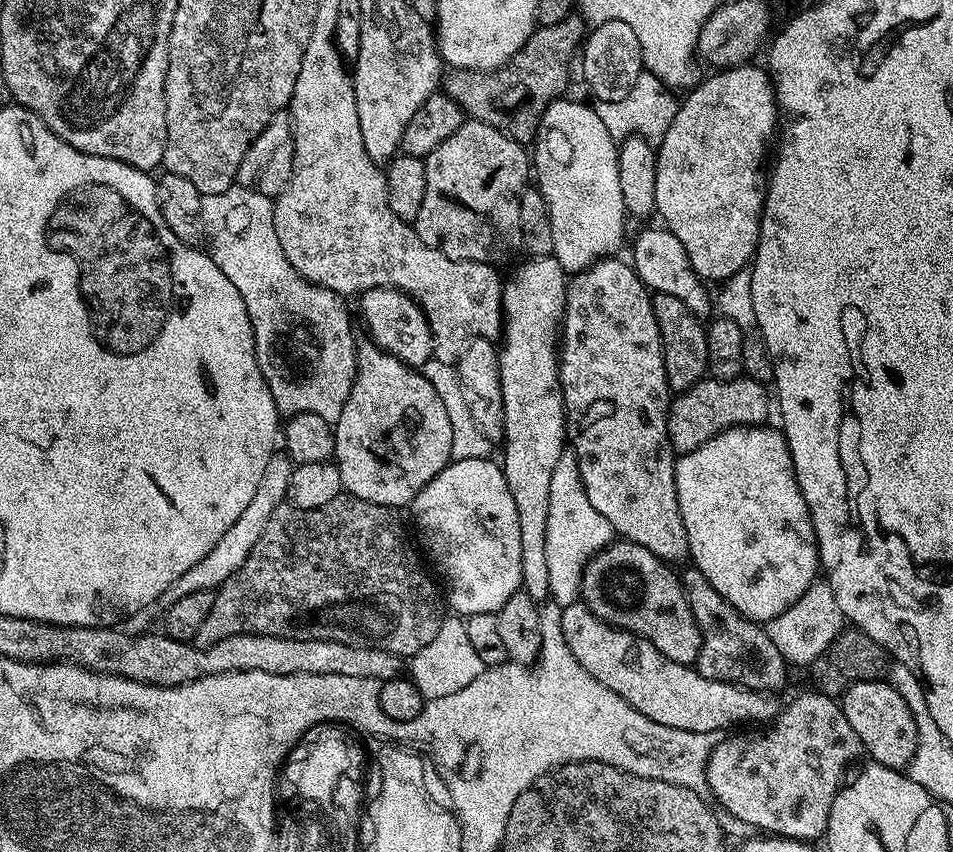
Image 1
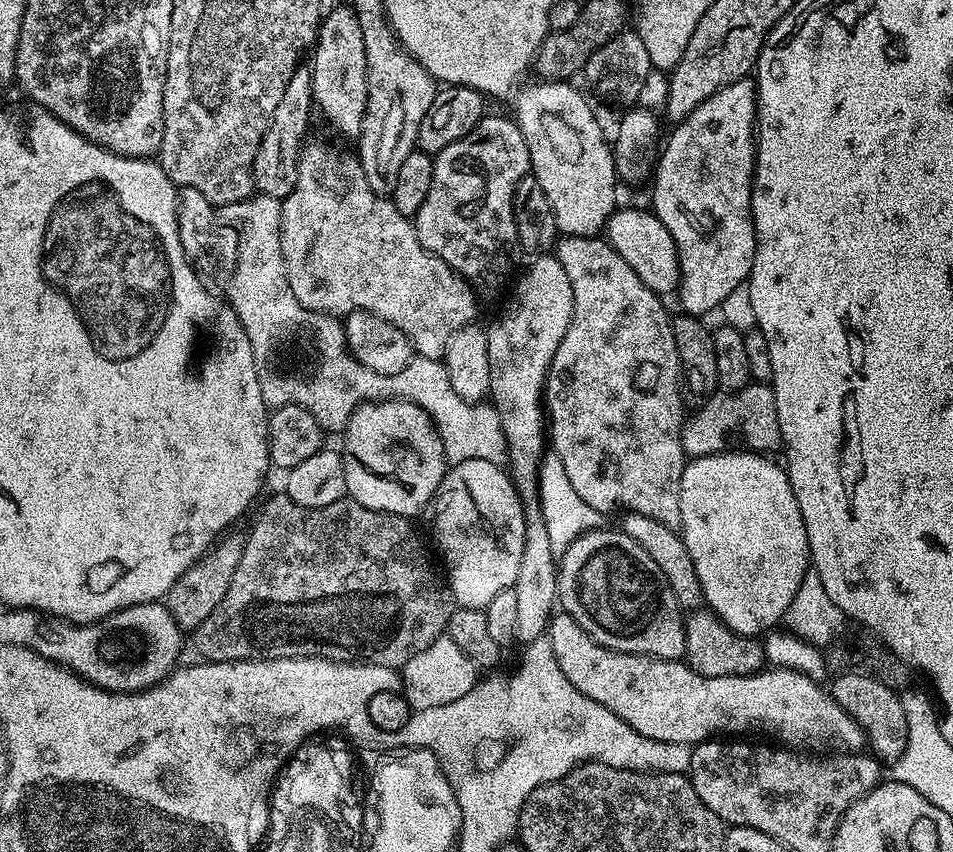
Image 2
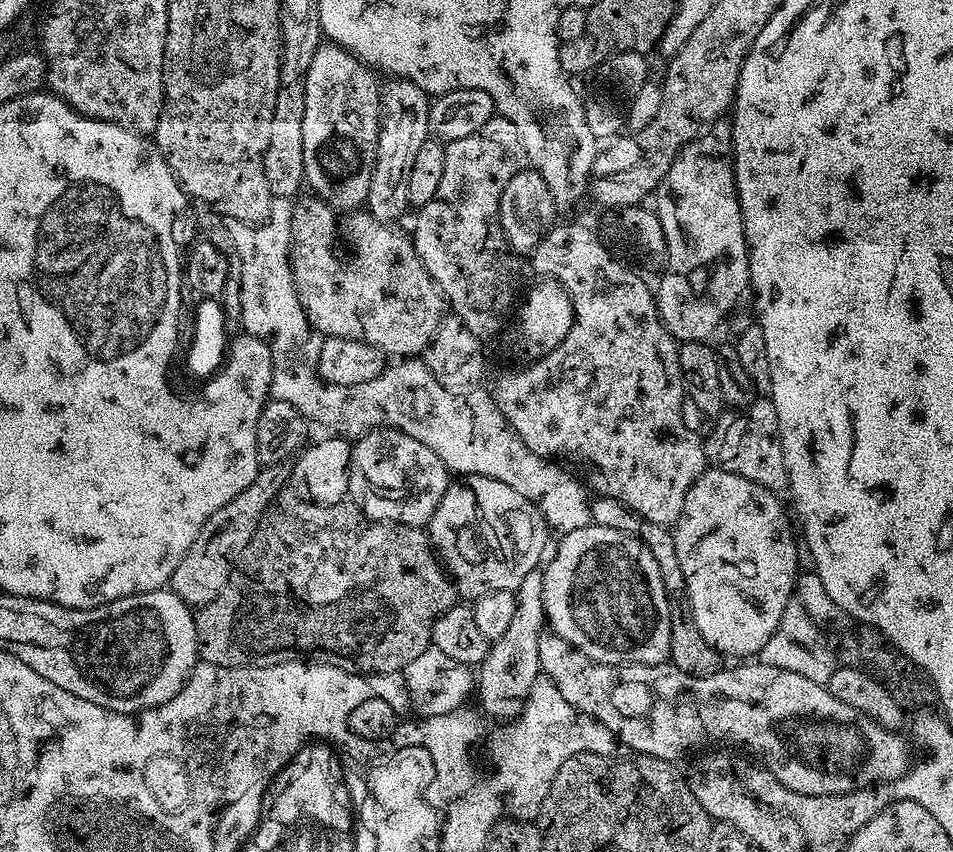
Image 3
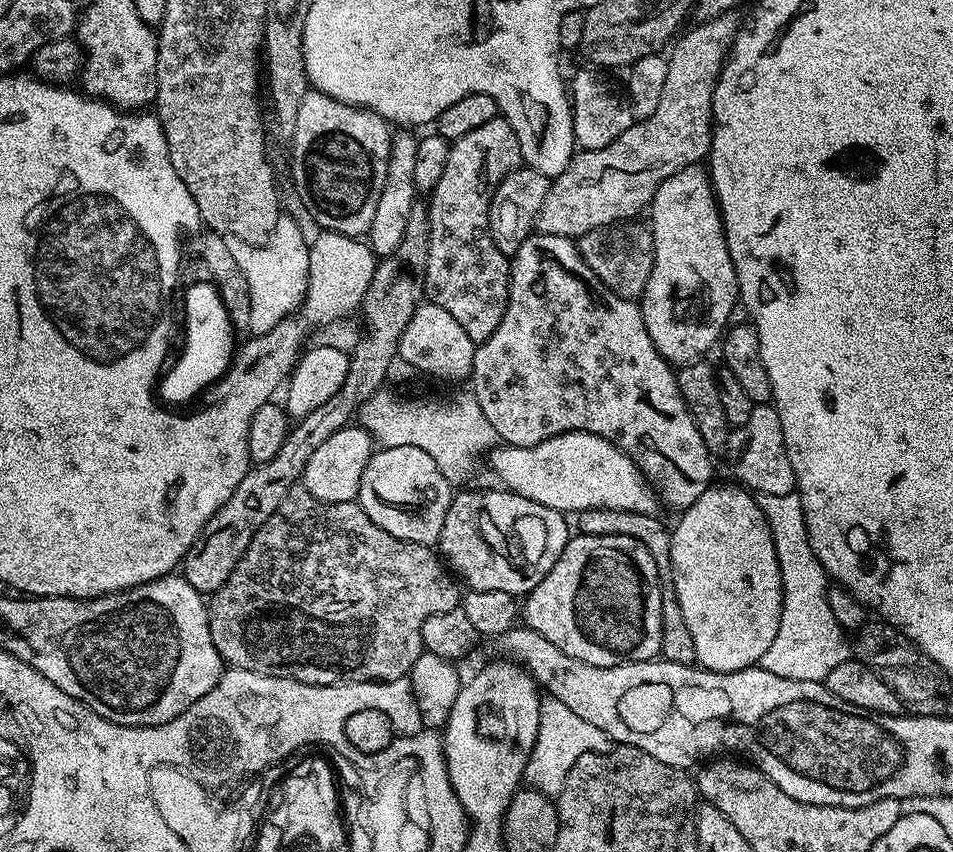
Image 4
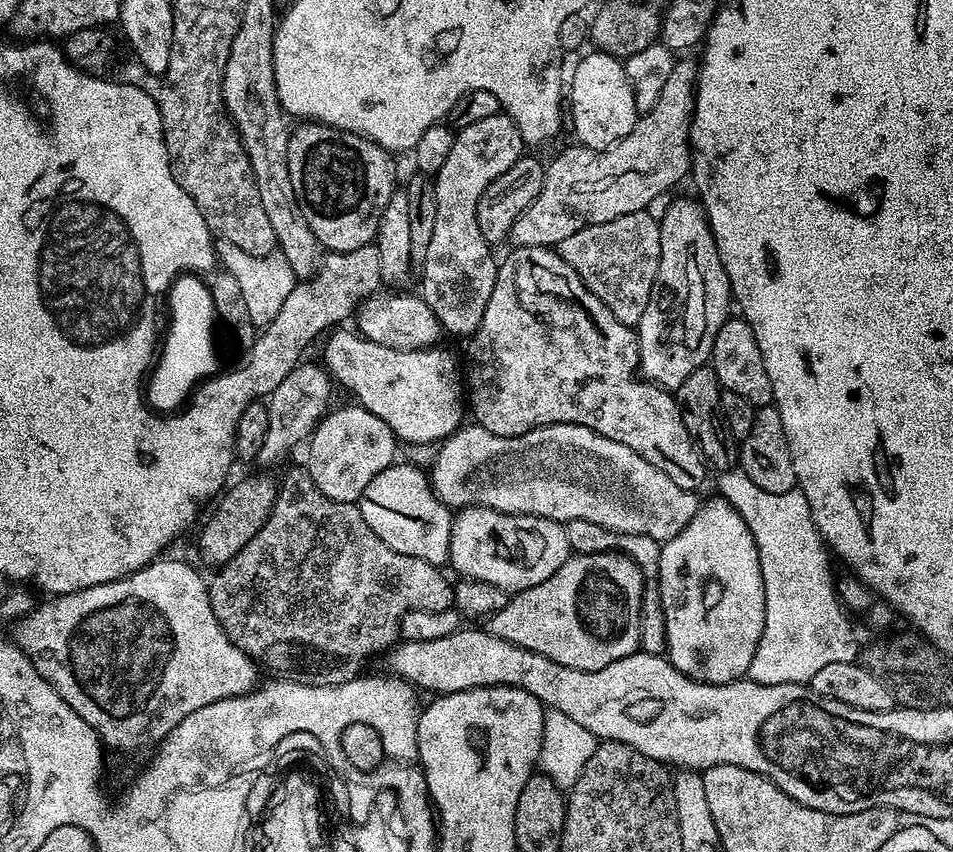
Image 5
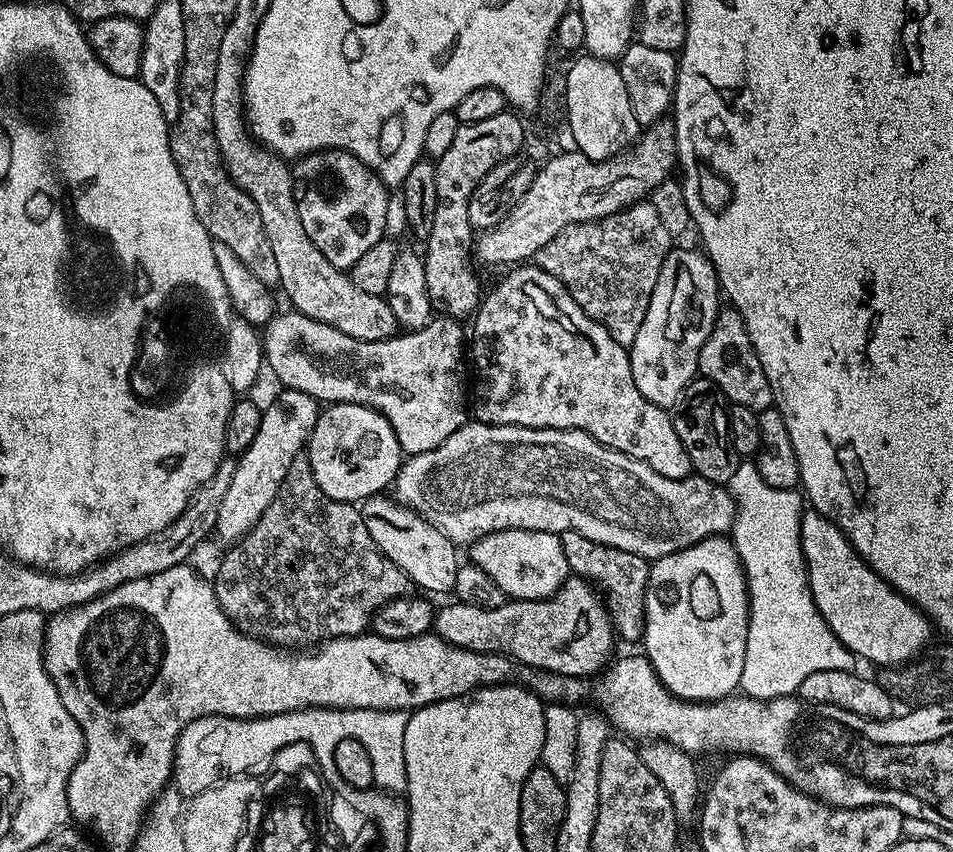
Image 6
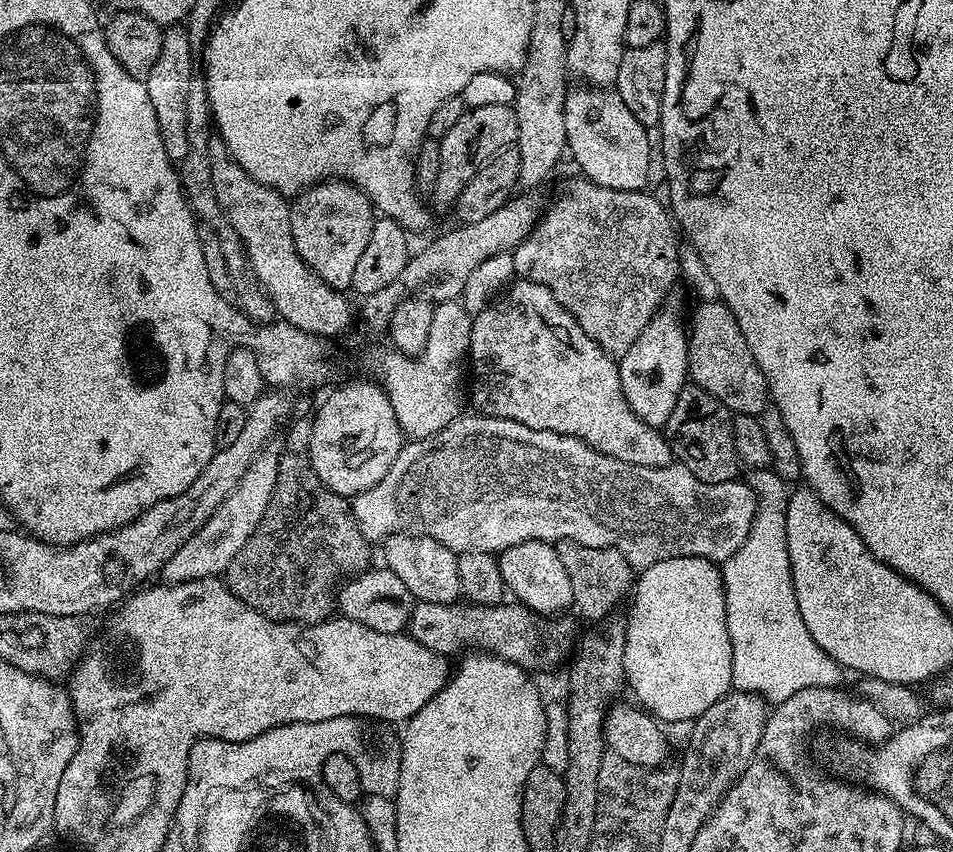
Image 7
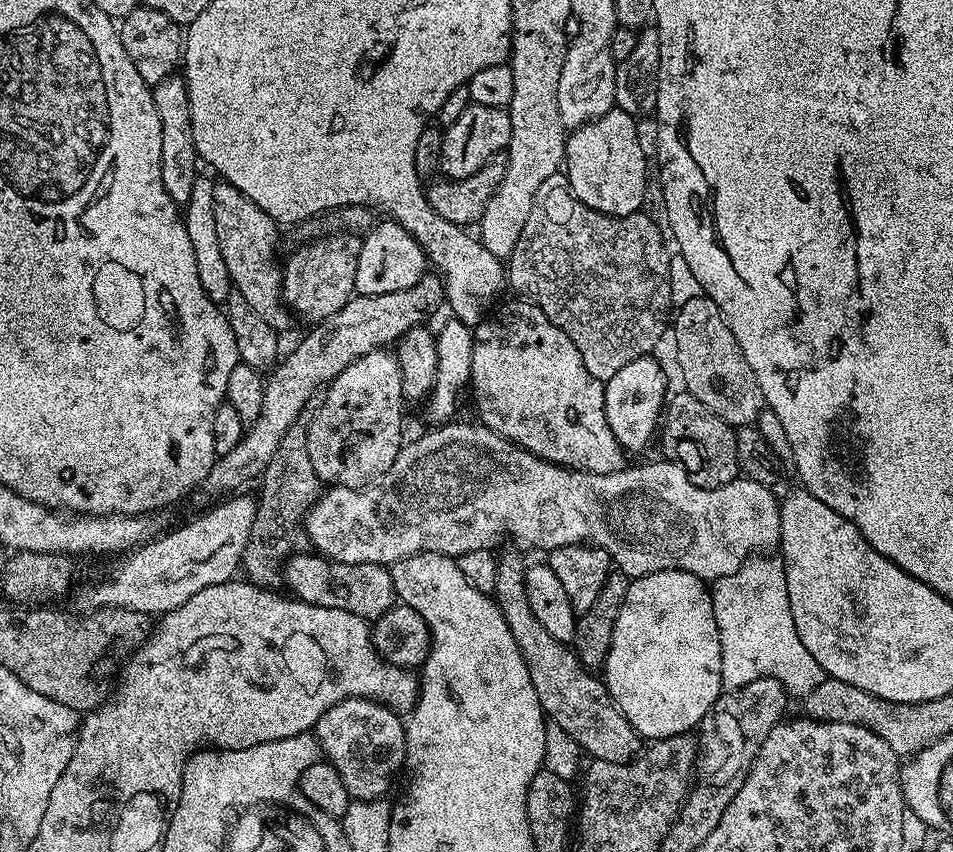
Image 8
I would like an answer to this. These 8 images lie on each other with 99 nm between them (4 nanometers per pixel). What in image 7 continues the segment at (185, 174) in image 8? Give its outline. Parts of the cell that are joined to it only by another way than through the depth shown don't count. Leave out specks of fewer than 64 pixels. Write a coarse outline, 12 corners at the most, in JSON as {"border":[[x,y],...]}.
{"border":[[165,27],[144,85],[162,147],[190,150],[186,98],[194,49],[183,27]]}

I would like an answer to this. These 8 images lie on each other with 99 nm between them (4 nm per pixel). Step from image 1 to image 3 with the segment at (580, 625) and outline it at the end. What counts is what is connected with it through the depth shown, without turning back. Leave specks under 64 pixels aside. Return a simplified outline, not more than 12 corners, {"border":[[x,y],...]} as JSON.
{"border":[[759,662],[600,664],[540,671],[633,753],[772,752],[806,795],[908,773],[909,741]]}

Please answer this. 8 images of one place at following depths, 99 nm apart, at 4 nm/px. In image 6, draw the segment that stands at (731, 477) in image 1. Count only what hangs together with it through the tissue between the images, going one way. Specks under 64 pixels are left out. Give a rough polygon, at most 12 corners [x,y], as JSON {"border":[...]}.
{"border":[[727,535],[651,561],[643,655],[678,698],[746,663],[748,583]]}

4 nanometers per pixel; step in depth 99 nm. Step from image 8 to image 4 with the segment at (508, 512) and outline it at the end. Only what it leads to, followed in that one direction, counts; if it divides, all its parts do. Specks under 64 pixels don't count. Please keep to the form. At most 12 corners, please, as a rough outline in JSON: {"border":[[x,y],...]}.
{"border":[[589,432],[496,446],[507,491],[565,514],[650,516],[657,489]]}

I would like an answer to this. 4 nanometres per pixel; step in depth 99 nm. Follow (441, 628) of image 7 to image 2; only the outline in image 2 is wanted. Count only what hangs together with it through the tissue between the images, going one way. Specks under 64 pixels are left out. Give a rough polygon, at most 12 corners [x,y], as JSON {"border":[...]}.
{"border":[[597,526],[556,599],[612,652],[680,660],[684,618],[654,558]]}

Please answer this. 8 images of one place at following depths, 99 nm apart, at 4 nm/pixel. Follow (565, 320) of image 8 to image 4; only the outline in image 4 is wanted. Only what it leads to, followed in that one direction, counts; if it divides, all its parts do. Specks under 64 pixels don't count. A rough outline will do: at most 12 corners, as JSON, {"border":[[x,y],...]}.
{"border":[[647,223],[579,237],[580,256],[619,296],[640,298],[654,242]]}

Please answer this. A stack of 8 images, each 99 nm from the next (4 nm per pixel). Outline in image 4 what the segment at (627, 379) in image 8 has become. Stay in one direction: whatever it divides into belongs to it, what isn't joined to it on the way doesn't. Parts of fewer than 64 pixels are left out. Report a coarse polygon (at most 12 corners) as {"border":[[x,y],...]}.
{"border":[[707,167],[658,186],[642,297],[673,366],[717,347],[738,303]]}

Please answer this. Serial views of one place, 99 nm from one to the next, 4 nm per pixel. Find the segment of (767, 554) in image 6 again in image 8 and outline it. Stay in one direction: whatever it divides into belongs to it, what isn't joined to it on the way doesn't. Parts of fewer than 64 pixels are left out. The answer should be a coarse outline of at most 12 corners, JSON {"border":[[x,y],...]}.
{"border":[[779,555],[711,585],[722,685],[809,696],[826,677],[802,646]]}

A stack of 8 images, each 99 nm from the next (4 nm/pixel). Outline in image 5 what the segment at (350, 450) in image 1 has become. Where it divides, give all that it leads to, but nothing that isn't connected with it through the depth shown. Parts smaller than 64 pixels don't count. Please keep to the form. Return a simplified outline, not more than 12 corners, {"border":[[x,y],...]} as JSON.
{"border":[[415,463],[374,474],[358,507],[398,554],[449,563],[453,509]]}

